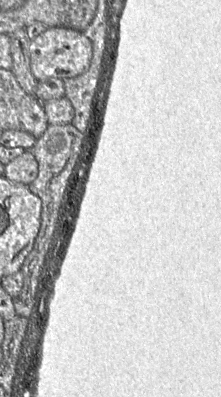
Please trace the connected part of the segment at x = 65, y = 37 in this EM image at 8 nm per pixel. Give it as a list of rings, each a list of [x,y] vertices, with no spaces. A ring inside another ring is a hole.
[[[49,27],[30,42],[30,66],[34,77],[38,81],[49,78],[67,79],[84,73],[92,59],[92,42],[82,31]]]

